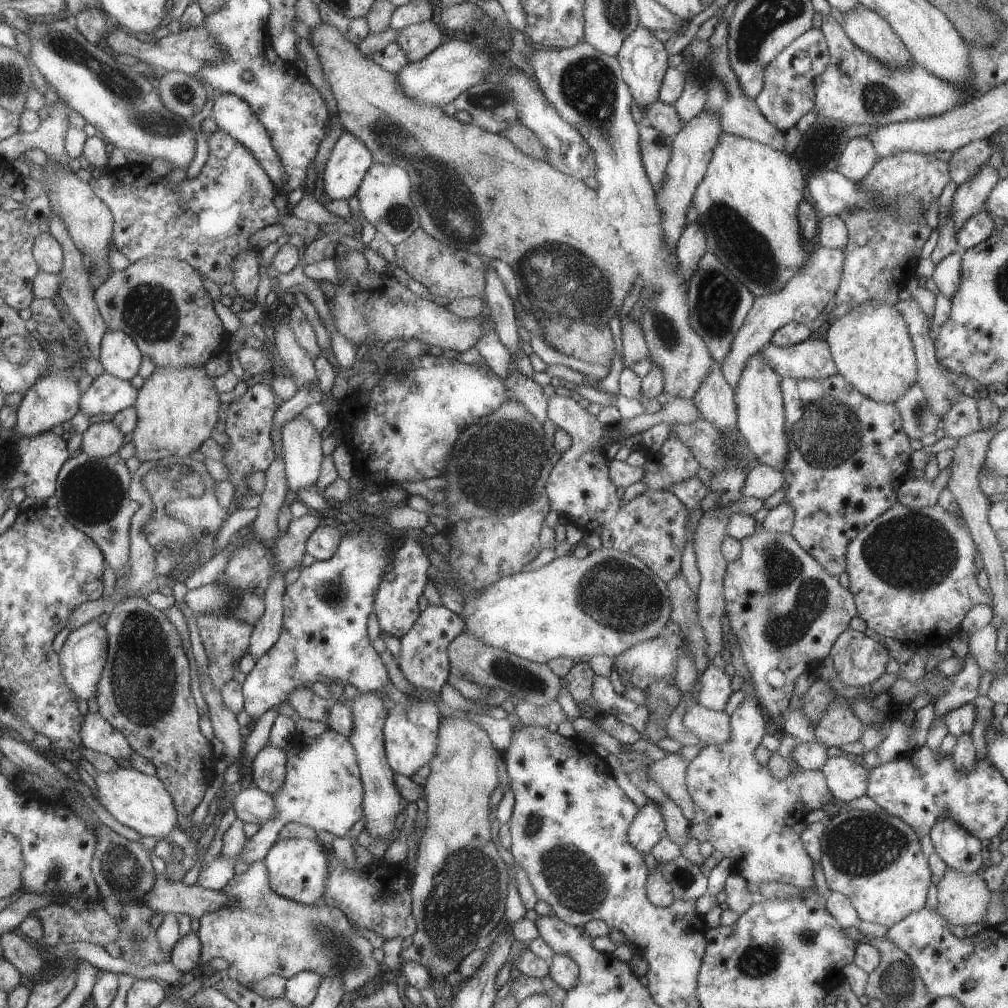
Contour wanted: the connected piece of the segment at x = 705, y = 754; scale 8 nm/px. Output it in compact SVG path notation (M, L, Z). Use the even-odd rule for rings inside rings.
M752 676L748 681L743 679L740 690L744 692L744 700L731 715L732 740L720 745L704 745L700 754L688 763L686 787L694 806L694 817L689 821L689 831L700 844L710 842L725 859L730 859L739 866L741 876L753 888L760 882L780 882L801 890L810 890L815 886L814 862L805 850L800 834L796 834L792 826L804 822L808 812L828 806L828 798L832 798L832 792L828 789L821 770L800 768L796 772L790 772L784 780L776 780L766 764L756 760L755 750L766 734L768 717L756 698Z

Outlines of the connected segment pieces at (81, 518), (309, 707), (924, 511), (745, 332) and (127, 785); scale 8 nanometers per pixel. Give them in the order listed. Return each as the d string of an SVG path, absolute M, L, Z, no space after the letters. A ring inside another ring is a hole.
M118 453L97 459L96 462L72 462L70 457L64 462L55 492L57 508L72 526L96 542L118 579L127 578L130 574L130 524L139 505L128 495L131 475L127 462Z
M298 688L290 692L287 703L297 714L307 720L328 723L331 700L326 700L312 692L310 688Z
M897 501L887 512L864 526L848 544L848 589L854 596L857 616L880 636L908 645L934 647L950 641L970 608L976 605L994 608L992 594L976 583L976 554L976 544L958 507L948 512L938 503L930 508L912 509Z
M814 243L804 266L800 268L800 272L794 278L790 278L780 292L755 298L744 325L738 330L732 348L730 348L728 356L722 362L722 373L730 386L734 388L738 386L749 358L771 342L776 330L780 330L790 322L810 325L826 308L830 300L835 298L840 286L846 256L844 249L822 247Z
M118 767L114 772L97 772L96 794L104 809L115 819L142 837L154 837L158 841L171 836L177 826L178 812L166 786L157 776L147 776L131 768Z

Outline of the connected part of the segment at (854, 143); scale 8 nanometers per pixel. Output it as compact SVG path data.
M862 136L849 140L840 156L837 170L846 178L859 183L870 170L874 169L874 164L878 160L874 144L866 136Z

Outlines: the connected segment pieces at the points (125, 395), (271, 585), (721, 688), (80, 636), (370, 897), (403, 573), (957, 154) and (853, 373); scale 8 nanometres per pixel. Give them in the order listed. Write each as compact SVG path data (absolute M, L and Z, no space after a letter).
M104 372L81 394L80 409L89 418L98 414L114 414L135 407L138 391L130 381Z
M278 568L272 572L272 578L268 582L264 597L266 610L262 614L262 618L253 626L254 631L250 638L247 654L256 661L272 649L280 638L284 618L283 597L287 588L285 575Z
M712 664L700 676L698 703L715 711L724 711L726 702L733 693L731 678L723 668Z
M94 618L77 630L72 630L59 654L62 676L68 684L68 688L72 690L72 694L76 696L77 700L84 699L87 702L96 698L96 686L102 678L108 658L107 631L98 619Z
M333 852L328 854L328 878L322 896L323 904L342 910L353 923L375 932L384 939L405 939L416 934L416 920L412 913L414 870L406 866L388 866L386 860L374 860L370 864L348 870Z
M404 538L402 546L394 554L394 572L396 579L391 583L383 582L378 586L378 593L374 598L374 612L378 618L381 632L386 632L388 636L402 638L418 620L420 606L418 598L423 595L424 588L428 582L429 560L424 553L420 543L414 538Z
M986 138L974 140L970 144L966 144L963 148L956 150L947 163L952 180L958 186L966 184L976 172L980 172L980 168L986 162L990 161L992 153L992 144Z
M864 302L846 316L831 319L826 336L838 373L860 394L882 403L896 403L918 383L914 346L904 316L894 305Z

